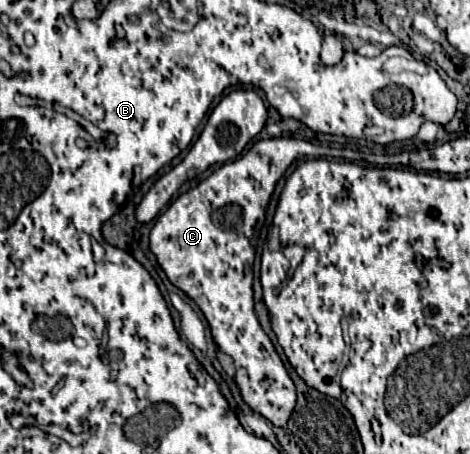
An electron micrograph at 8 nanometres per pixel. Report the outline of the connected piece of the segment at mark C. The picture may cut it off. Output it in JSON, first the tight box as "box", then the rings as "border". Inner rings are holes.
{"box":[151,138,345,426],"border":[[[269,138],[255,142],[245,154],[239,158],[223,164],[217,168],[207,180],[203,180],[199,186],[191,188],[189,192],[181,194],[155,222],[151,228],[151,252],[157,256],[159,266],[165,270],[167,278],[181,288],[189,298],[197,302],[197,306],[203,310],[213,340],[217,342],[217,348],[225,354],[229,354],[235,360],[237,368],[237,384],[245,398],[245,402],[271,420],[275,426],[285,426],[295,402],[297,402],[297,388],[293,380],[289,378],[283,360],[275,352],[273,342],[263,332],[255,312],[253,312],[253,262],[255,262],[255,246],[251,246],[251,238],[255,232],[255,226],[259,220],[265,218],[271,194],[275,190],[277,180],[283,176],[283,172],[291,166],[293,160],[303,156],[327,156],[327,158],[345,158],[343,150],[323,147],[305,140],[295,138]]]}

